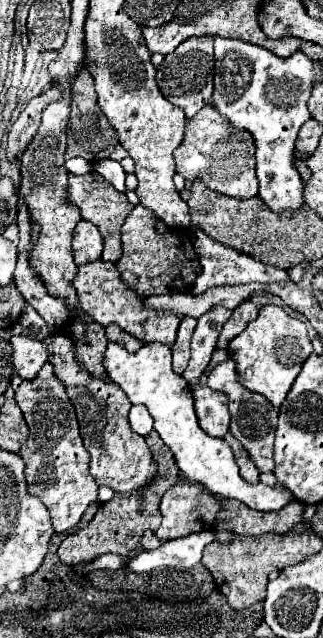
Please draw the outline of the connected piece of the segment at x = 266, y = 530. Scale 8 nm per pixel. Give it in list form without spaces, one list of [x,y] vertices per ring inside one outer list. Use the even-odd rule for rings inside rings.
[[[221,500],[223,510],[219,512],[219,522],[215,530],[231,530],[239,536],[257,536],[257,534],[287,534],[295,524],[303,520],[305,504],[293,500],[277,512],[259,512],[247,508],[239,500]]]

